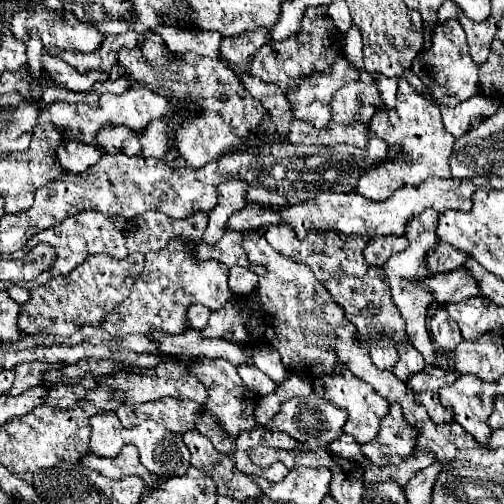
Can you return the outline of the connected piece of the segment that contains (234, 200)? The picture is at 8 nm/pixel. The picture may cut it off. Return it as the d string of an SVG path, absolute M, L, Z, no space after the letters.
M224 182L218 186L218 204L210 210L208 228L198 242L214 244L224 236L228 218L246 206L244 190L246 190L244 182Z

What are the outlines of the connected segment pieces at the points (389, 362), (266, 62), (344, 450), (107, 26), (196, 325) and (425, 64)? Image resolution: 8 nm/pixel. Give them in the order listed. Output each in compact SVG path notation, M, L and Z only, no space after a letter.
M374 346L370 350L370 358L380 370L392 370L394 364L398 362L398 350L388 350L388 348L376 348Z
M310 6L304 12L300 30L292 38L282 40L282 42L268 42L268 44L264 44L252 56L250 74L258 76L264 82L272 82L282 92L286 92L292 86L296 86L296 82L300 82L300 78L306 78L312 70L328 70L328 66L332 66L332 62L336 60L342 36L338 32L338 28L334 26L332 18L328 16L326 8L328 6Z
M342 434L342 438L338 438L336 442L332 442L328 448L330 448L332 452L340 454L340 458L352 458L352 460L356 460L356 462L364 462L364 460L366 460L366 456L362 454L360 444L356 442L356 438L352 438L352 436L348 436L348 434Z
M111 20L95 26L104 36L119 36L125 34L130 28L123 20Z
M200 304L190 306L190 310L188 310L188 324L190 324L190 328L200 332L208 324L208 316L210 316L210 310L206 306L200 306Z
M446 20L432 30L430 46L416 56L412 72L424 82L440 106L456 106L458 102L464 102L470 96L478 94L478 66L468 52L466 34L458 20Z

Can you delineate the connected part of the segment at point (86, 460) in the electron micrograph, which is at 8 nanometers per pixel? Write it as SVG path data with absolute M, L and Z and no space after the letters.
M124 446L122 452L116 458L96 458L92 452L86 454L80 460L84 466L92 466L96 472L112 478L112 480L122 480L128 476L138 476L144 480L148 490L156 490L158 486L158 476L146 470L138 458L136 446Z

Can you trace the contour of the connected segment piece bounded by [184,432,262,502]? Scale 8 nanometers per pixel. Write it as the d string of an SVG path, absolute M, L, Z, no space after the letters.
M188 432L184 434L184 444L192 454L192 466L204 470L216 482L220 496L248 502L262 494L256 482L250 476L240 474L236 466L232 466L232 458L220 454L212 442L208 442L208 438Z

